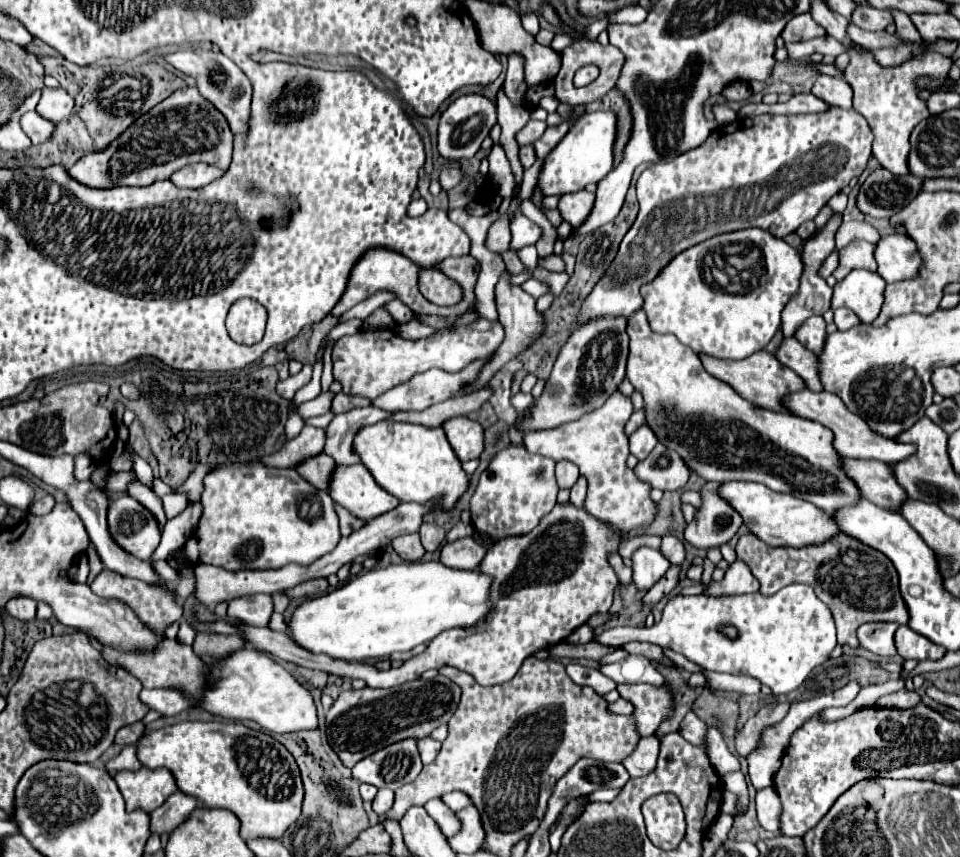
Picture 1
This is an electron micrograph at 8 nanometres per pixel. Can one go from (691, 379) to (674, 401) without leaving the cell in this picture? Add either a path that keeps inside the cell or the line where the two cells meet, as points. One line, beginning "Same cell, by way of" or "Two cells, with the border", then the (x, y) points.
Same cell, by way of (683, 390)

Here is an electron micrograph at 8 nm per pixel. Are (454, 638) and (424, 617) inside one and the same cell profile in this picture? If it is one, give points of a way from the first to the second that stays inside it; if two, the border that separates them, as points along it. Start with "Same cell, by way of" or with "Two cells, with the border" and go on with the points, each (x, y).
Two cells, with the border (426, 644), (429, 644), (443, 631), (457, 627), (468, 629), (483, 621), (492, 610), (492, 602), (489, 596)

